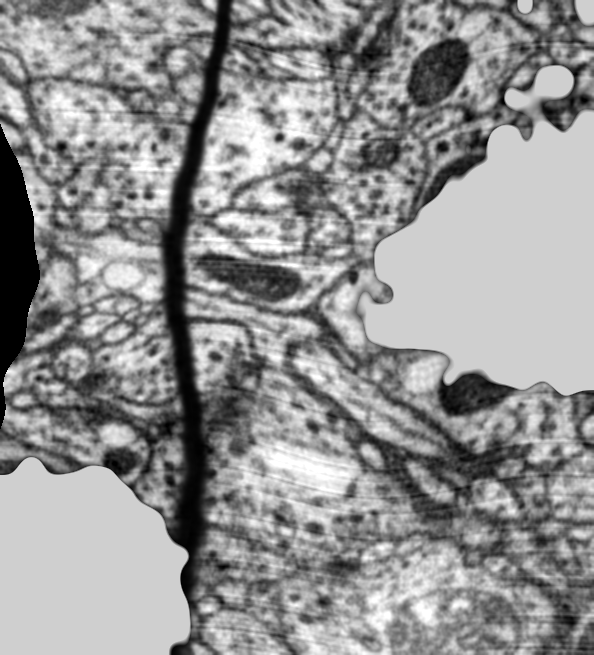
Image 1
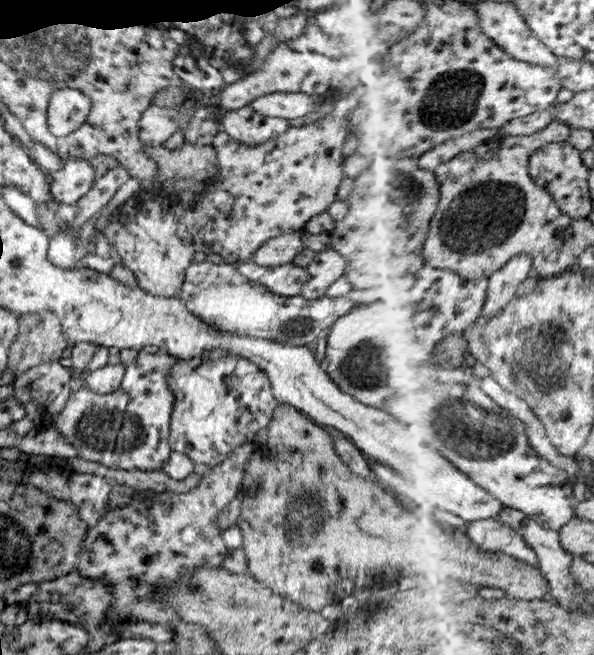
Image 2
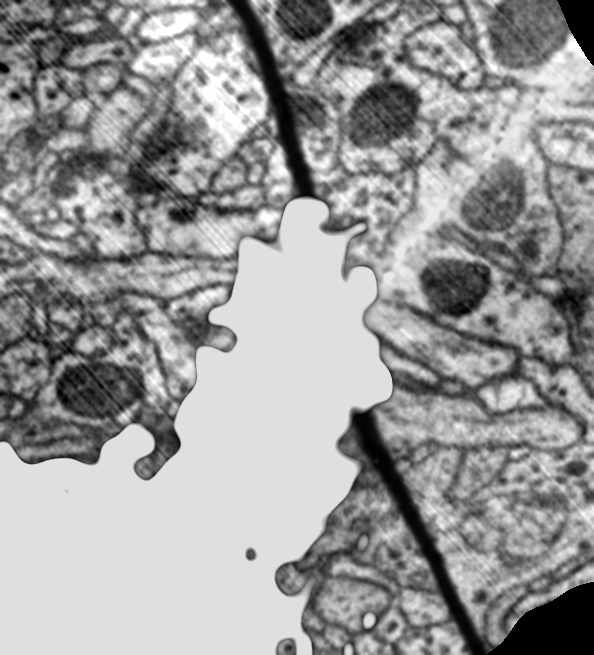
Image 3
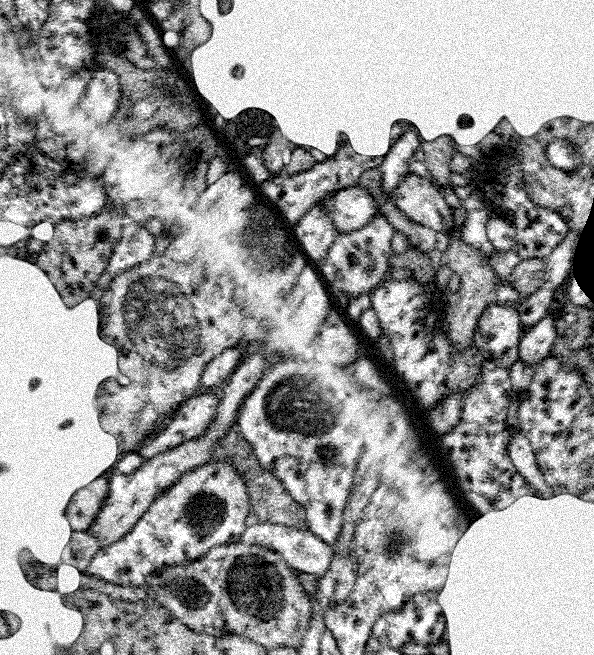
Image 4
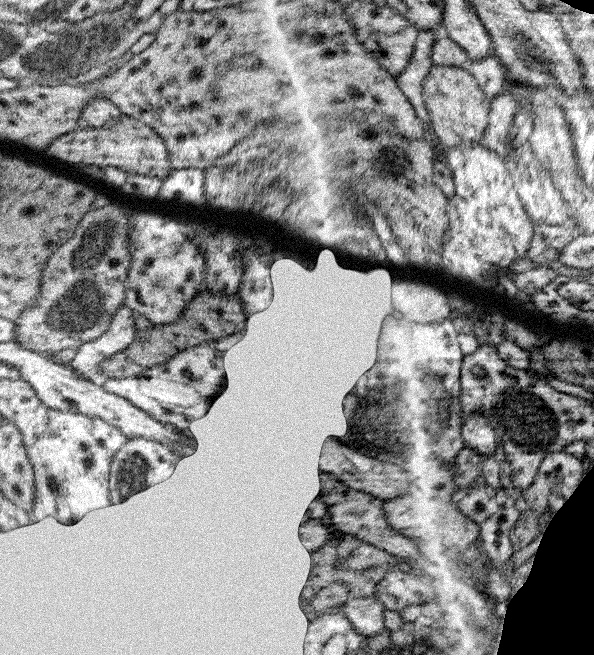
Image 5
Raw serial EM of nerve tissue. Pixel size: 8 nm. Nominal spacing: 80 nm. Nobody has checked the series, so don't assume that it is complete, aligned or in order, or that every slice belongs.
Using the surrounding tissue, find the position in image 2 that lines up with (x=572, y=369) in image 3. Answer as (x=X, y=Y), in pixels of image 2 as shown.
(x=561, y=537)

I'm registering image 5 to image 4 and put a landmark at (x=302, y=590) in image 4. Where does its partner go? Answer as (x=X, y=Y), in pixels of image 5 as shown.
(x=56, y=353)

